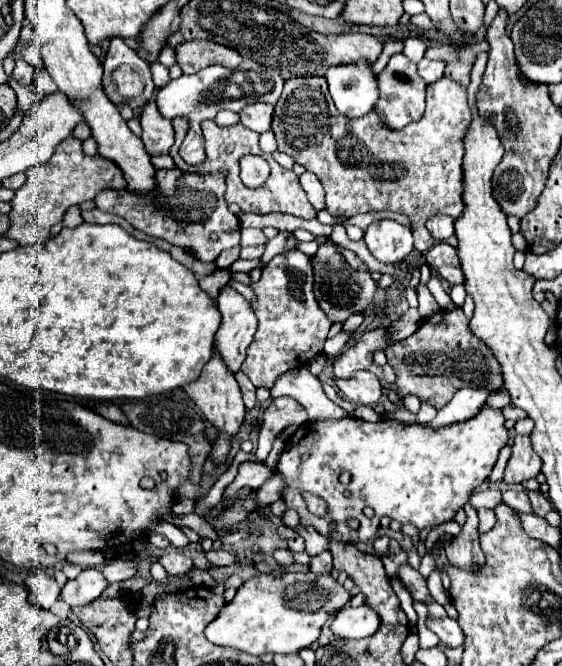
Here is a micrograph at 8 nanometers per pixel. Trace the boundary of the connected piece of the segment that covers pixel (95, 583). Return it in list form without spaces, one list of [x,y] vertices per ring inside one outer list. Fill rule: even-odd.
[[[86,568],[80,572],[80,576],[76,580],[66,582],[66,586],[62,588],[62,600],[72,608],[90,604],[102,594],[102,590],[106,586],[108,586],[108,582],[100,574],[100,570]]]

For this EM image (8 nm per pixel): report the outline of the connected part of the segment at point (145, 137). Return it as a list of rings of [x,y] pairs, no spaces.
[[[148,102],[142,110],[140,116],[140,124],[142,124],[142,142],[144,148],[150,156],[160,156],[160,154],[168,154],[170,146],[174,144],[174,128],[172,122],[162,118],[158,114],[156,102]]]

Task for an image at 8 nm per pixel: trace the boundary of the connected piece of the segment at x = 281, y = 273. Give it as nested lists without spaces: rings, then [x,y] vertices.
[[[286,250],[274,256],[264,268],[262,276],[256,284],[252,284],[256,292],[256,304],[252,306],[258,316],[258,332],[254,336],[252,346],[248,348],[248,356],[242,364],[242,372],[252,380],[256,388],[272,388],[278,376],[292,368],[308,366],[308,362],[322,354],[324,342],[330,330],[330,320],[322,314],[314,292],[314,274],[310,266],[310,256],[300,250]]]

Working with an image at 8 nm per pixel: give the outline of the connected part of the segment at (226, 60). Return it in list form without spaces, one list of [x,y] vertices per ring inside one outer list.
[[[190,40],[176,46],[176,64],[184,74],[196,74],[200,68],[220,64],[236,70],[242,64],[242,56],[226,46],[208,40]]]

